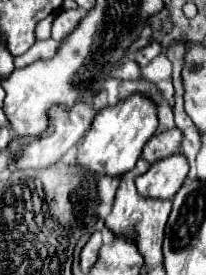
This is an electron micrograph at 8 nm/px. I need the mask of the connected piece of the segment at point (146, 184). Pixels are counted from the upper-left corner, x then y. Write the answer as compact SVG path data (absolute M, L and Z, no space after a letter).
M174 153L162 161L156 161L144 175L136 179L138 193L144 197L172 199L188 175L188 159L182 153Z

